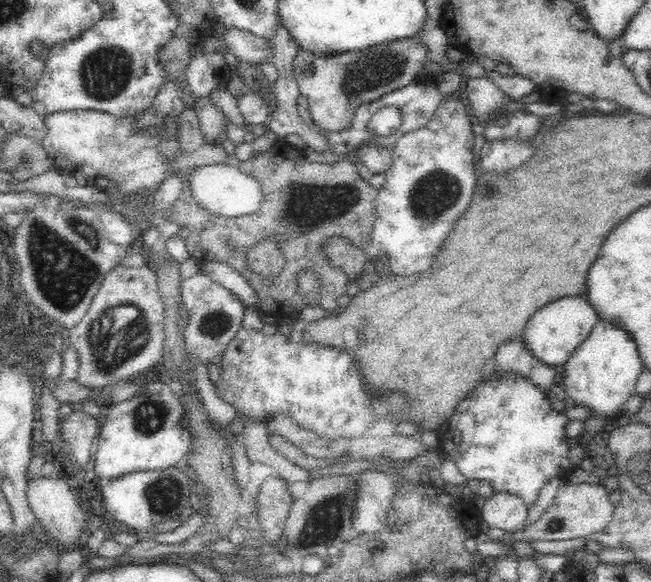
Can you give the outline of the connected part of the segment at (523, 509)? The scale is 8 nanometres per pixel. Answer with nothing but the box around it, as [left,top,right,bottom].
[481,492,528,531]

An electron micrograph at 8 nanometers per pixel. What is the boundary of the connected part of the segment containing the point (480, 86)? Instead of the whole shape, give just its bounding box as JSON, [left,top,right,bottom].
[462,77,512,123]

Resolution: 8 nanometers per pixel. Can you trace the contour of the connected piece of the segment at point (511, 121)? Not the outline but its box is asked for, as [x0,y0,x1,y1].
[483,110,542,141]

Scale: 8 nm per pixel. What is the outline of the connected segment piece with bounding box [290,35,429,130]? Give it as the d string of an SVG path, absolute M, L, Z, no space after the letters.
M415 35L332 54L298 48L290 65L299 86L299 95L308 99L313 122L324 130L344 130L351 125L356 106L379 99L417 80L425 70L428 53L427 46Z

